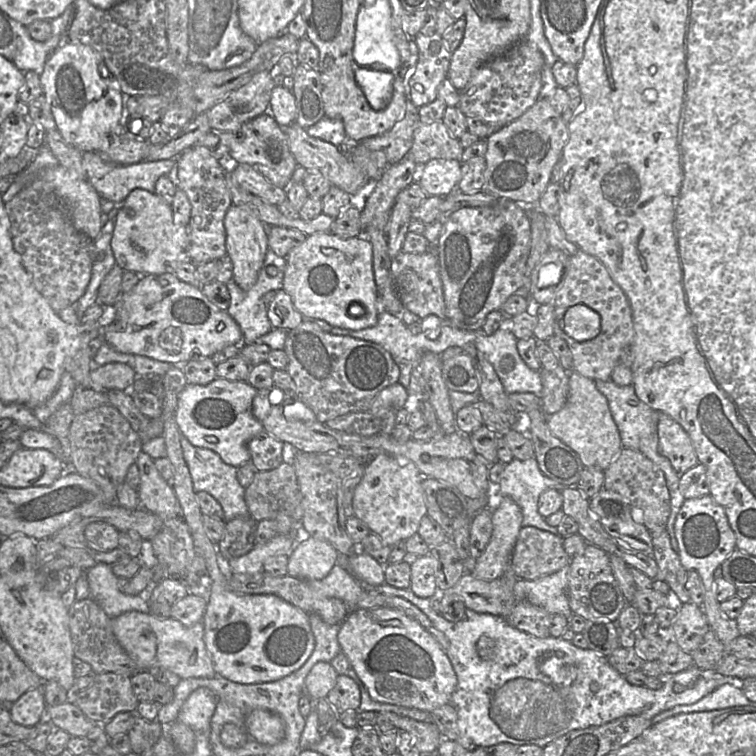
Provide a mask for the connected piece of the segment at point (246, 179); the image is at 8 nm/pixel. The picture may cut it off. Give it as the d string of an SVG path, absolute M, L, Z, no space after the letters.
M239 163L232 172L241 188L278 206L287 199L284 188L278 187L248 164Z

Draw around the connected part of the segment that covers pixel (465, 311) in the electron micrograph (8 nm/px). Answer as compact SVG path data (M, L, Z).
M498 198L496 202L485 207L464 207L446 216L443 231L436 243L436 250L439 260L440 277L443 285L443 295L445 302L446 319L452 326L468 331L479 331L485 321L488 313L494 310L500 310L505 301L514 293L527 295L526 291L526 263L530 253L531 233L530 219L527 215L526 206L514 202L507 198Z

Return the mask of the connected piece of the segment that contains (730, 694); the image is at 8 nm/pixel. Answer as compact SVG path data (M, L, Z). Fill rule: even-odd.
M727 683L719 686L696 703L678 705L655 715L651 719L652 726L678 715L712 712L731 707L752 706L753 703L745 696L740 683Z

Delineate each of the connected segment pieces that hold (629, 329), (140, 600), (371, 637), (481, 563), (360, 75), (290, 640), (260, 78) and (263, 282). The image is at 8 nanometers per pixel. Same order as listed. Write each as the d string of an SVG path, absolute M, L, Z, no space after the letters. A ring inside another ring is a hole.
M582 250L568 258L562 270L562 287L550 304L554 306L554 320L564 317L569 307L583 304L597 312L601 319L600 333L592 340L577 342L571 337L563 339L572 354L573 370L592 380L611 380L614 368L619 364L621 351L630 347L634 337L633 316L630 303L623 290L613 281L607 268L596 257Z
M98 563L85 571L92 598L104 612L114 618L126 612L138 611L150 613L150 606L144 593L128 595L117 586L118 578L112 571L112 566Z
M358 608L341 624L338 642L372 700L426 712L450 703L458 679L445 650L402 611Z
M496 496L496 508L492 512L493 531L483 554L476 559L471 574L480 580L492 581L500 578L509 568L518 534L521 530L523 515L518 504L507 496Z
M359 67L355 79L374 110L388 106L393 95L394 75L390 71Z
M162 412L163 437L167 457L174 467L172 486L182 508L182 516L189 526L196 555L205 560L210 590L202 587L201 595L208 602L203 623L205 644L217 675L241 684L272 682L298 670L308 660L315 647L309 615L300 608L273 594L245 594L231 590L227 577L217 560L217 548L207 534L202 511L194 489L192 476L184 459L181 433L174 413Z
M264 70L255 74L248 83L205 112L211 130L237 131L244 123L268 112L275 86L274 72Z
M268 248L263 266L258 275L258 279L248 291L242 290L233 279L229 280L225 284L230 294L230 305L227 312L237 322L243 334L240 349L243 345L249 345L257 342L261 336L275 329L268 319L268 306L264 302L264 296L269 291L283 290L283 280L286 266L286 257L278 256L274 251ZM270 265L276 266L278 269L278 274L275 277L271 277L267 273L267 267Z

